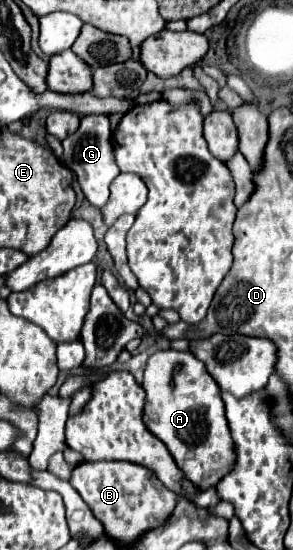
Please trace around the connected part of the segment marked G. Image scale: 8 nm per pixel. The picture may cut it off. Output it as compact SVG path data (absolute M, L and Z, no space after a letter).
M101 114L101 116L85 116L81 118L79 128L67 136L67 140L63 140L63 148L65 148L65 162L71 168L75 180L81 184L81 190L85 194L85 198L95 206L95 208L103 208L109 200L109 186L111 182L121 174L119 166L115 164L115 156L113 156L113 144L111 144L111 130L109 130L109 120Z

